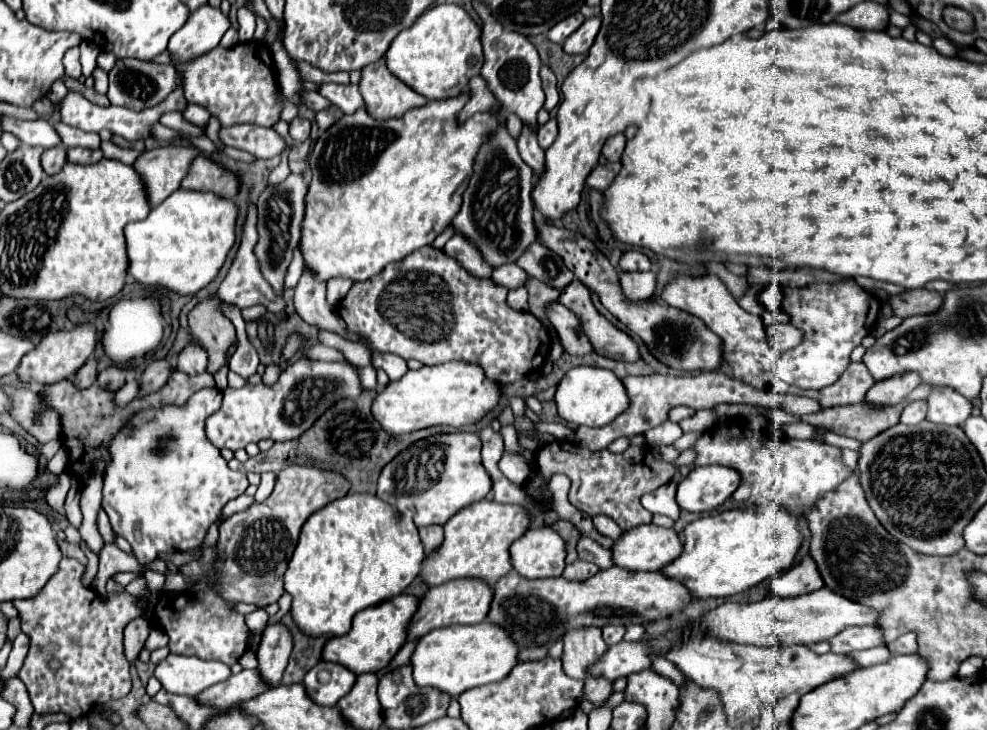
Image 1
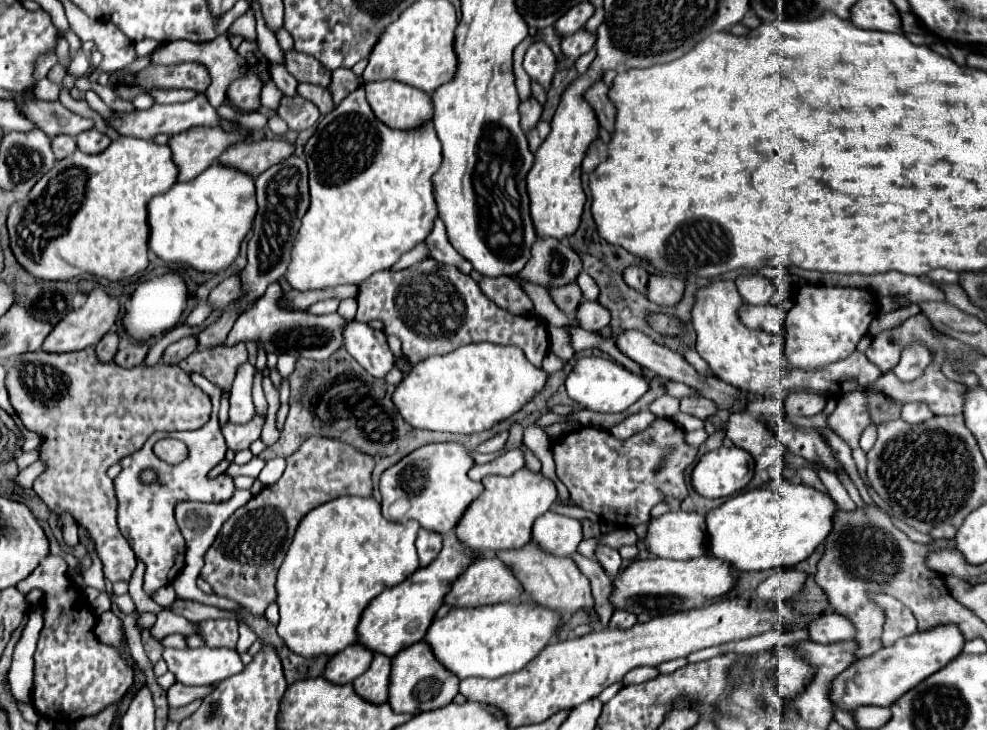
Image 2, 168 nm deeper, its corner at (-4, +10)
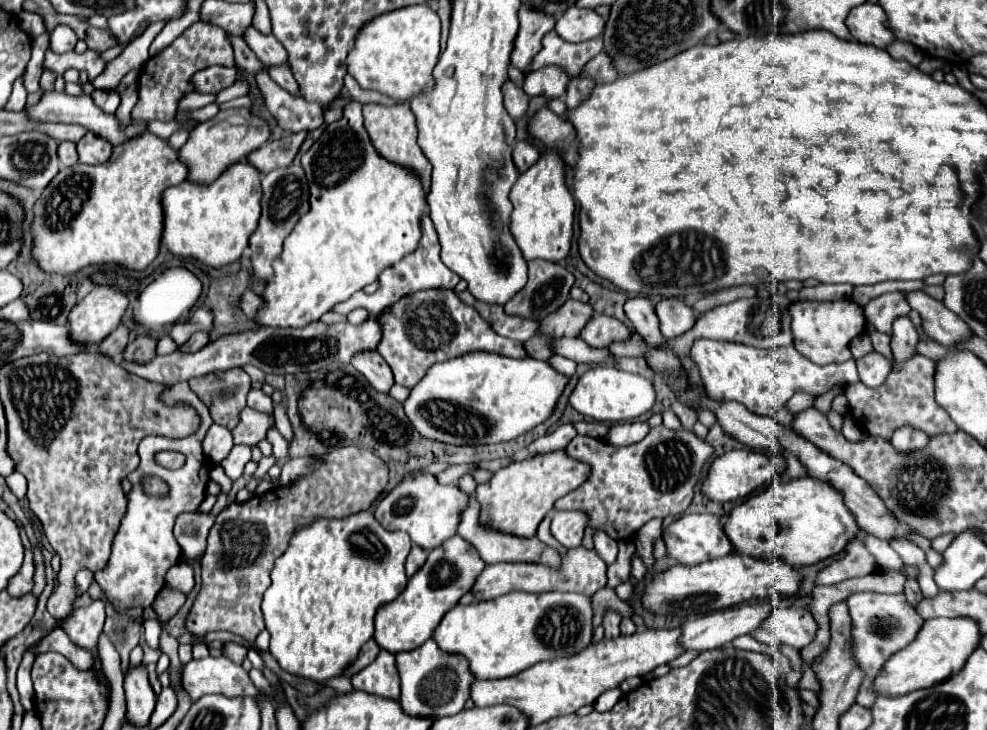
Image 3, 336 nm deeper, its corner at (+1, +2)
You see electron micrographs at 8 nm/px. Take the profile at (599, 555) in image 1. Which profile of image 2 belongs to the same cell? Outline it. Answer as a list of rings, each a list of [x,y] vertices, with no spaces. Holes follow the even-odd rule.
[[[600,545],[600,547],[596,549],[596,559],[600,561],[600,565],[604,567],[604,571],[606,571],[608,575],[612,575],[612,577],[618,575],[618,571],[620,571],[620,567],[622,567],[622,557],[620,557],[620,553],[618,553],[616,549]]]

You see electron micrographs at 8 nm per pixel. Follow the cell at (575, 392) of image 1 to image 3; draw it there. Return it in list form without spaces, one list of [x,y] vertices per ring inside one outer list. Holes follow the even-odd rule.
[[[595,367],[579,377],[569,403],[589,419],[619,423],[647,413],[655,403],[655,391],[651,381],[643,379],[641,375],[619,371],[615,367]]]

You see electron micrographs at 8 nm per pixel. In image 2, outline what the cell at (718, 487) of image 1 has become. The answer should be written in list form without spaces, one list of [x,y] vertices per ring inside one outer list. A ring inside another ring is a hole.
[[[720,447],[702,455],[692,471],[692,485],[702,497],[728,497],[754,477],[754,457],[740,447]]]

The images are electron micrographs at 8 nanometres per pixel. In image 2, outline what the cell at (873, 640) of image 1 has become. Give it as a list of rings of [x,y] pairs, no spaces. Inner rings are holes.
[[[826,611],[808,623],[808,637],[816,643],[834,643],[842,639],[852,639],[854,629],[850,629],[850,621],[838,617],[838,613]]]

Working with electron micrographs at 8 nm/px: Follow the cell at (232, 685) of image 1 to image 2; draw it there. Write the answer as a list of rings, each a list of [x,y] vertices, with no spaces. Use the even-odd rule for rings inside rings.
[[[176,681],[168,689],[168,707],[176,709],[176,707],[182,707],[182,705],[192,703],[198,697],[204,699],[206,693],[210,693],[210,689],[214,689],[214,687],[190,687],[190,685],[182,685],[182,683]]]

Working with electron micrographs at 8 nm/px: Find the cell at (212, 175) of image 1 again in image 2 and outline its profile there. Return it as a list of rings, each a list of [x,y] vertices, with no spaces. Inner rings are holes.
[[[262,139],[262,141],[242,141],[232,145],[232,149],[226,149],[222,153],[222,159],[218,163],[236,167],[240,171],[246,171],[250,177],[258,177],[268,167],[280,163],[282,159],[288,159],[294,153],[294,143],[286,139]]]

